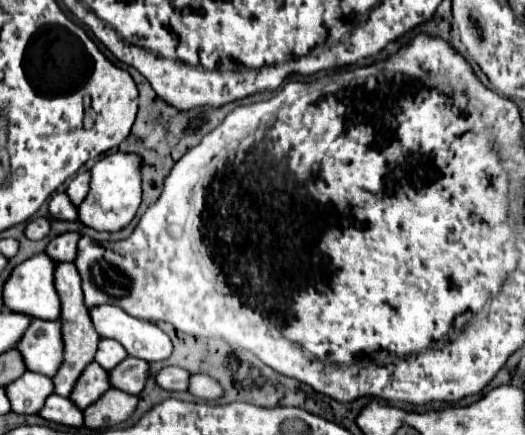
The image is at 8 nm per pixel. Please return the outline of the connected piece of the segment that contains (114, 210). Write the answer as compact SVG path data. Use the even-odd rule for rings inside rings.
M109 154L91 168L89 194L77 208L79 222L97 232L119 232L133 218L141 204L141 158L133 154Z

